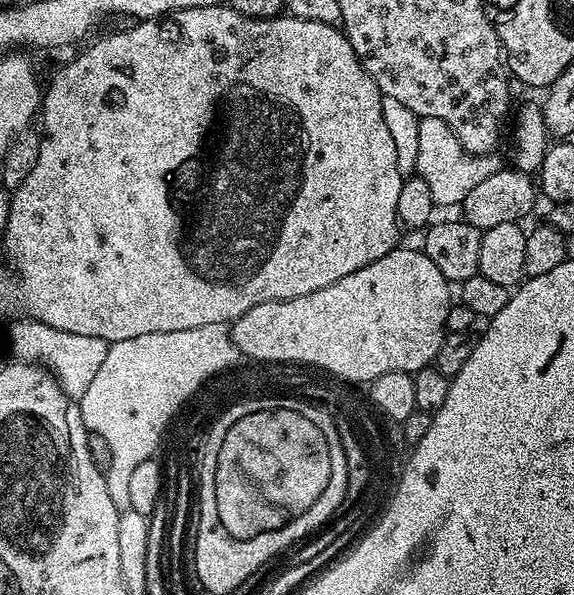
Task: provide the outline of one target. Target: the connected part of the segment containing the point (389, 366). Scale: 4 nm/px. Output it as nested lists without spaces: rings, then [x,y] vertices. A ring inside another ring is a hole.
[[[397,245],[393,251],[386,253],[386,257],[378,257],[378,261],[370,261],[358,273],[350,273],[350,277],[342,277],[334,285],[326,285],[326,289],[318,289],[314,293],[306,293],[302,297],[293,299],[279,299],[278,301],[266,301],[262,305],[254,305],[254,309],[246,309],[242,317],[238,317],[236,322],[231,324],[230,331],[234,336],[236,348],[241,356],[249,355],[252,361],[259,361],[261,364],[299,364],[307,365],[313,369],[327,372],[329,376],[337,380],[345,380],[353,385],[367,385],[372,380],[382,377],[382,373],[415,373],[423,367],[433,366],[436,362],[436,354],[442,345],[446,328],[448,326],[448,310],[454,302],[454,291],[446,277],[434,266],[434,261],[424,255],[423,250],[412,247]]]

